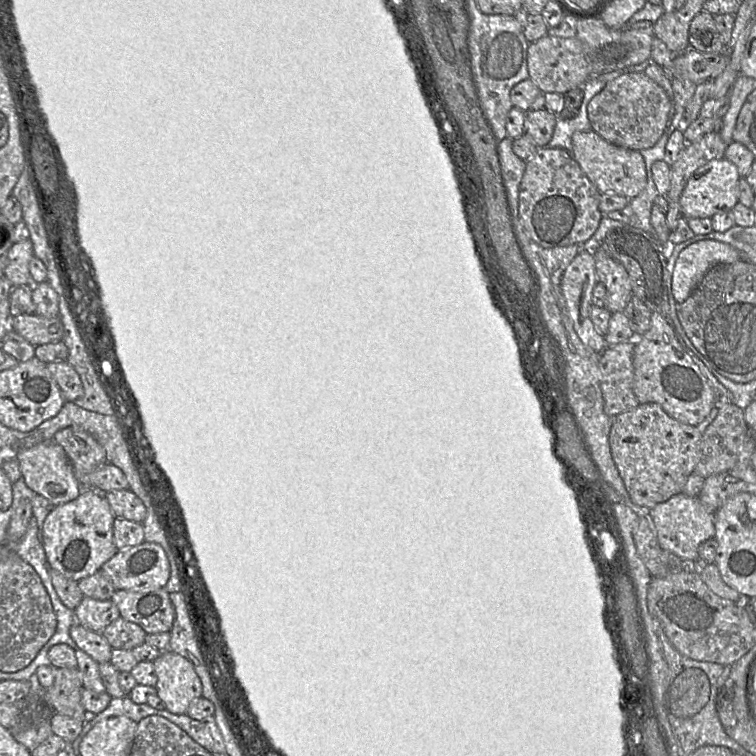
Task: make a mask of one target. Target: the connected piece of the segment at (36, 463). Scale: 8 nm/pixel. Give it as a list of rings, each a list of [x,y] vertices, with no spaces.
[[[53,440],[23,450],[16,457],[22,478],[29,489],[46,498],[54,507],[76,499],[82,491],[64,449]]]

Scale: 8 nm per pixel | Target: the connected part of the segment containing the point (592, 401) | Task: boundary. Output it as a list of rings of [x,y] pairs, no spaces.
[[[505,137],[499,142],[500,148],[500,163],[502,167],[502,176],[508,190],[508,201],[510,204],[510,215],[512,227],[520,241],[526,258],[536,271],[540,281],[540,305],[546,322],[562,345],[567,359],[567,374],[568,374],[568,396],[570,404],[576,416],[579,419],[586,443],[591,450],[591,453],[598,464],[606,485],[611,486],[622,497],[626,506],[635,510],[638,515],[647,515],[649,509],[637,507],[629,496],[625,487],[624,481],[620,476],[619,470],[612,458],[610,447],[610,431],[613,425],[613,417],[606,414],[604,410],[604,399],[599,381],[599,356],[600,354],[585,345],[576,330],[572,318],[566,307],[565,297],[562,288],[562,278],[565,270],[580,252],[582,245],[570,245],[562,247],[542,247],[534,242],[524,229],[519,218],[519,191],[524,172],[526,170],[526,162],[519,158],[513,151],[513,139]]]

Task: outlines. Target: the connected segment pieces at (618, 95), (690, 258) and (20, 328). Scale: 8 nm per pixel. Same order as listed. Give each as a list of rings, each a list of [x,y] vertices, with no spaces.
[[[644,72],[624,73],[608,82],[588,104],[591,129],[611,144],[640,151],[653,147],[662,137],[671,109],[665,90]]]
[[[703,240],[687,246],[680,252],[673,269],[671,295],[678,304],[684,302],[710,268],[738,260],[741,260],[740,253],[720,241]]]
[[[36,314],[15,316],[13,331],[34,347],[62,341],[64,335],[64,327],[59,316],[45,318]]]

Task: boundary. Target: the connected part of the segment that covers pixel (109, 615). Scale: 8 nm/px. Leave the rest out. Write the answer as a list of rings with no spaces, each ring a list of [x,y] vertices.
[[[85,596],[74,612],[76,623],[94,632],[101,632],[120,617],[119,610],[111,599],[101,601]]]

